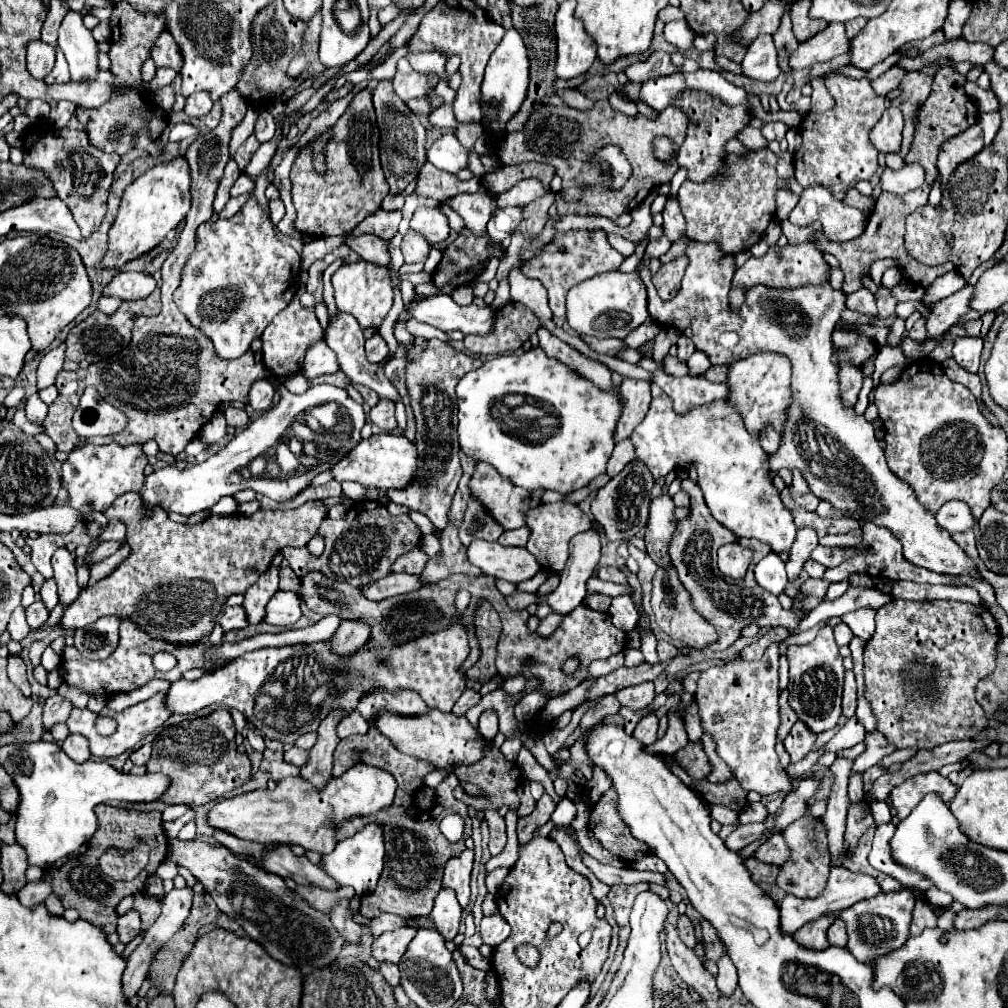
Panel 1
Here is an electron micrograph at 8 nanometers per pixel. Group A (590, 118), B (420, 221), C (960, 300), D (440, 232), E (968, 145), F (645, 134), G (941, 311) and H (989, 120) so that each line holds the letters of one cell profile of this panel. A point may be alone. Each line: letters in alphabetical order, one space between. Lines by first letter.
A F
B D
C G
E
H

